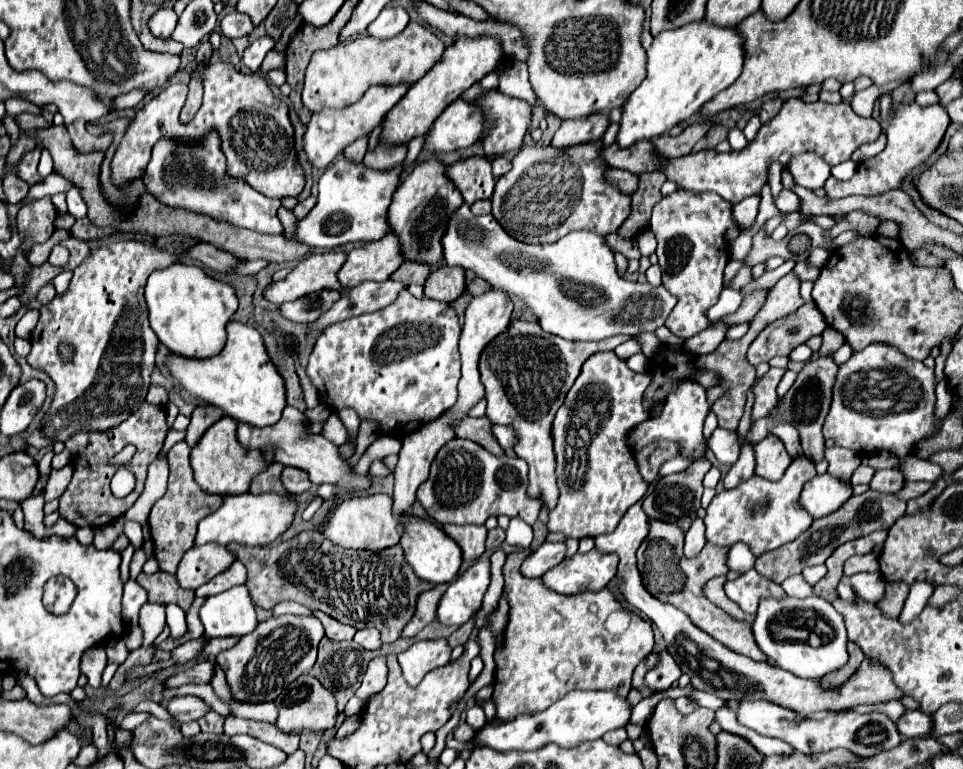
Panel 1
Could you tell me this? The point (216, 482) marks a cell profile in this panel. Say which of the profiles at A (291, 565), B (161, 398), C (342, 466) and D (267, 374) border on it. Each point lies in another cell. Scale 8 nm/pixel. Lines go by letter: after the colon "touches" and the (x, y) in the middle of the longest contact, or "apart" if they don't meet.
A: apart
B: apart
C: touches (241, 443)
D: touches (231, 417)

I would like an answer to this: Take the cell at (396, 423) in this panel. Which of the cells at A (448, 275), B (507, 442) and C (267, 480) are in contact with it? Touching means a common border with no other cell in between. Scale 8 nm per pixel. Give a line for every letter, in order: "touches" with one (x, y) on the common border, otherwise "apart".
A: touches (437, 299)
B: apart
C: apart

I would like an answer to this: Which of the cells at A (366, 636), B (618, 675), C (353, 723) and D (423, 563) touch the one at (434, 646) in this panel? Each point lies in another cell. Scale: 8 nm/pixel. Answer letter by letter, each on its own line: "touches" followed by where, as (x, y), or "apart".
A: apart
B: apart
C: apart
D: apart

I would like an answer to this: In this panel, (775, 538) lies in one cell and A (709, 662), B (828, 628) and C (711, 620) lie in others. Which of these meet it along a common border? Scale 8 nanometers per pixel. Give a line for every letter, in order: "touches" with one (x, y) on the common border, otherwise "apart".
A: apart
B: apart
C: touches (717, 544)

